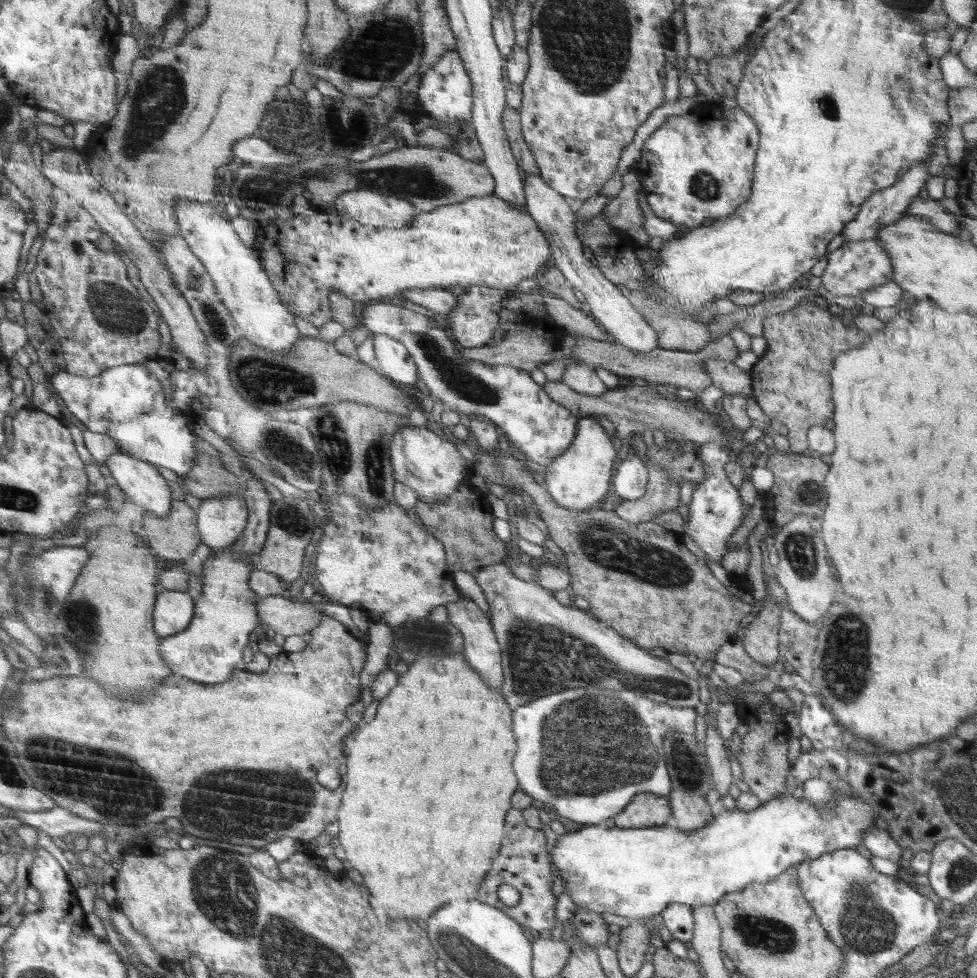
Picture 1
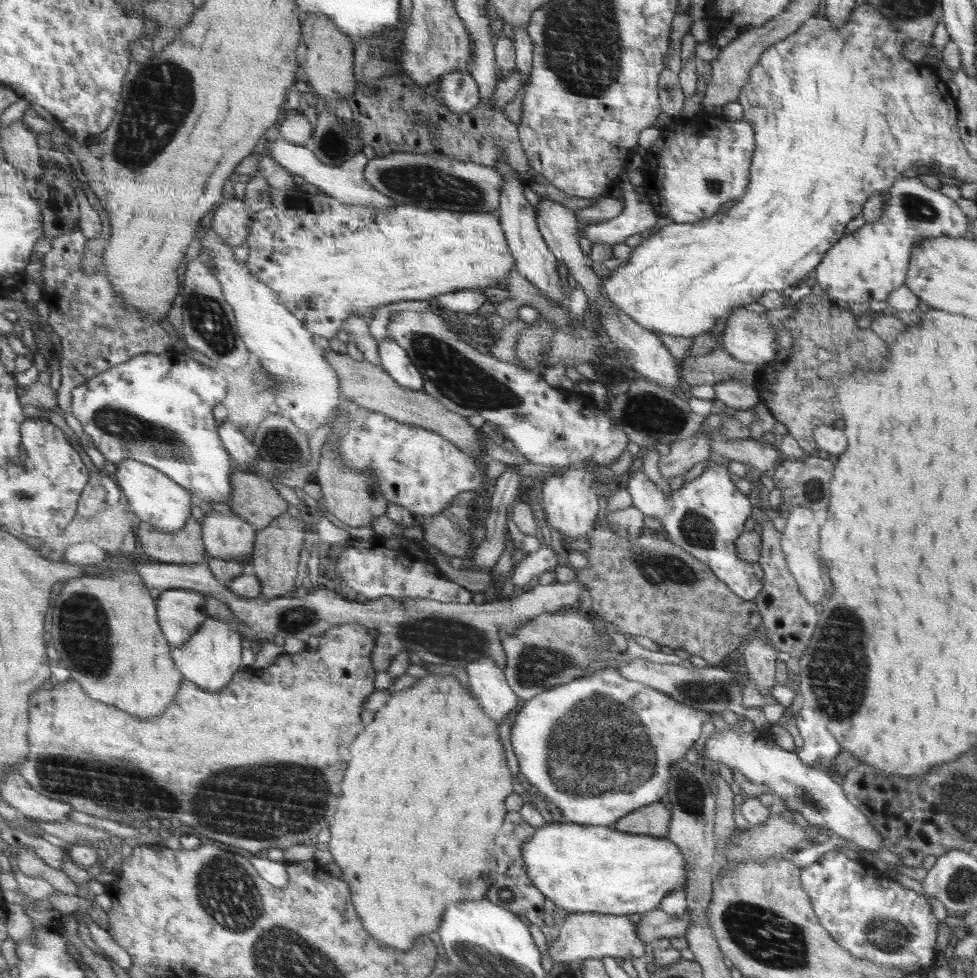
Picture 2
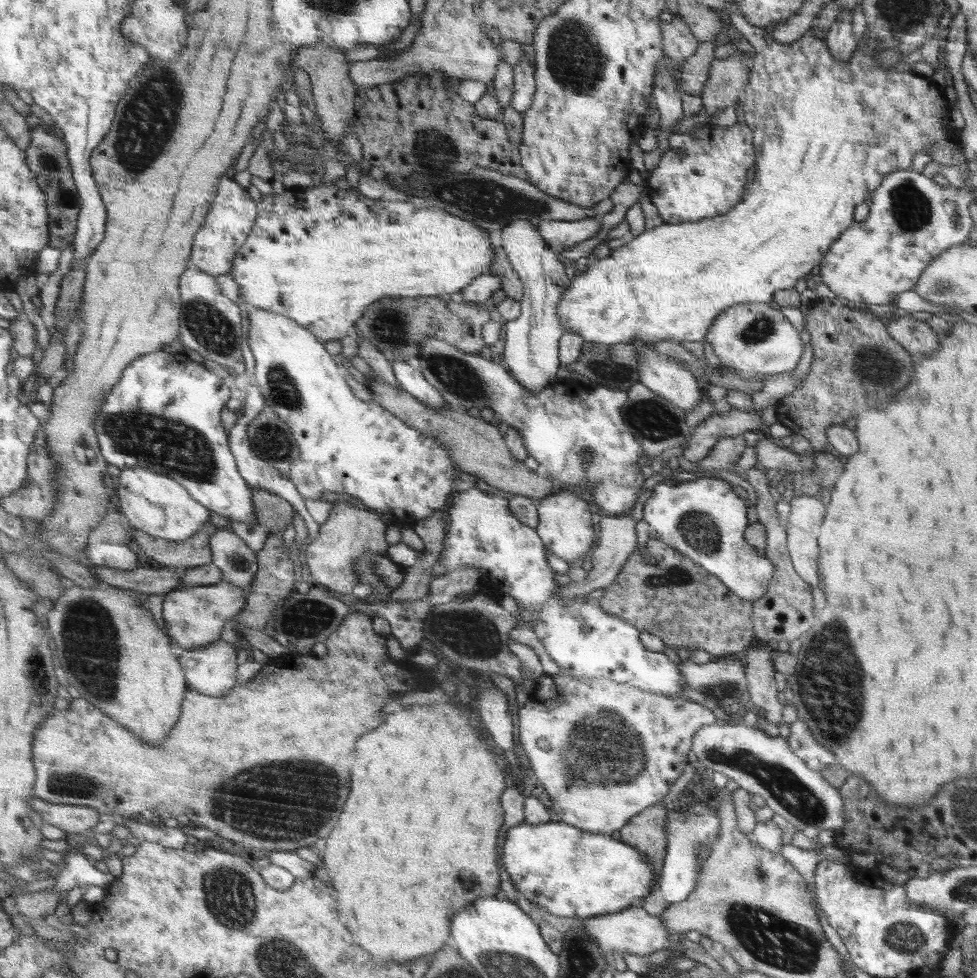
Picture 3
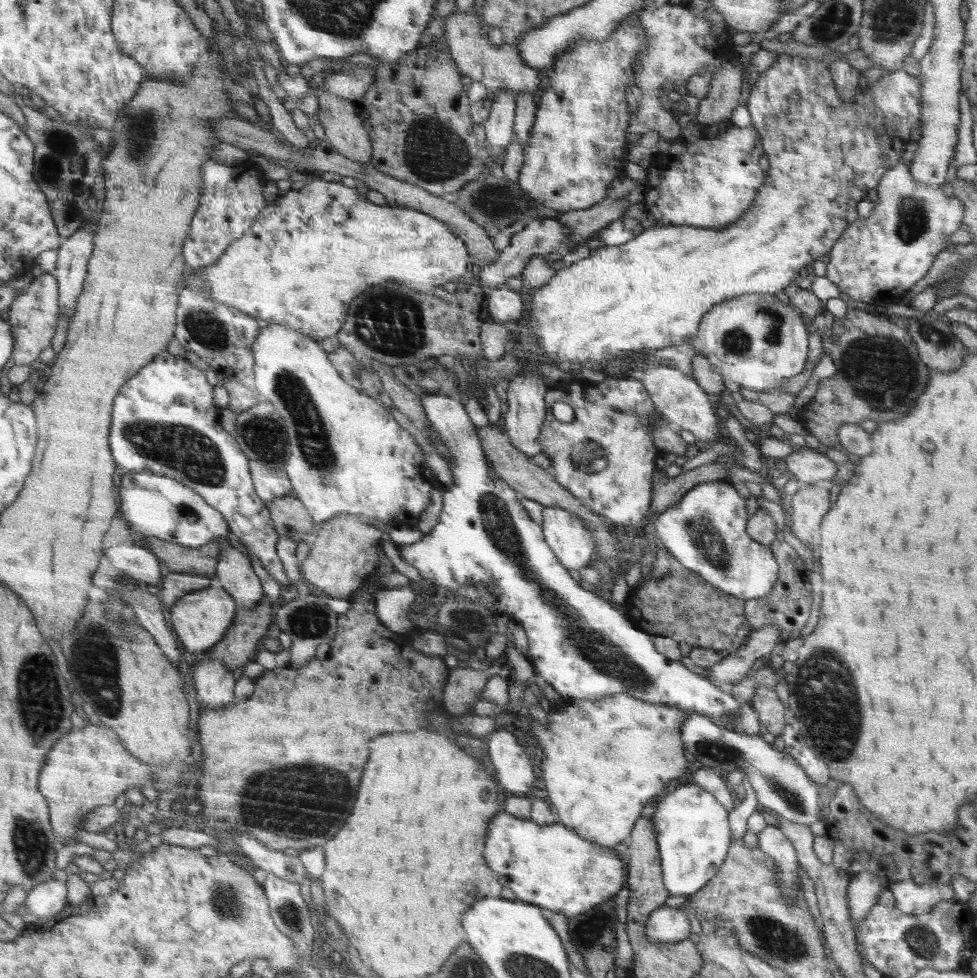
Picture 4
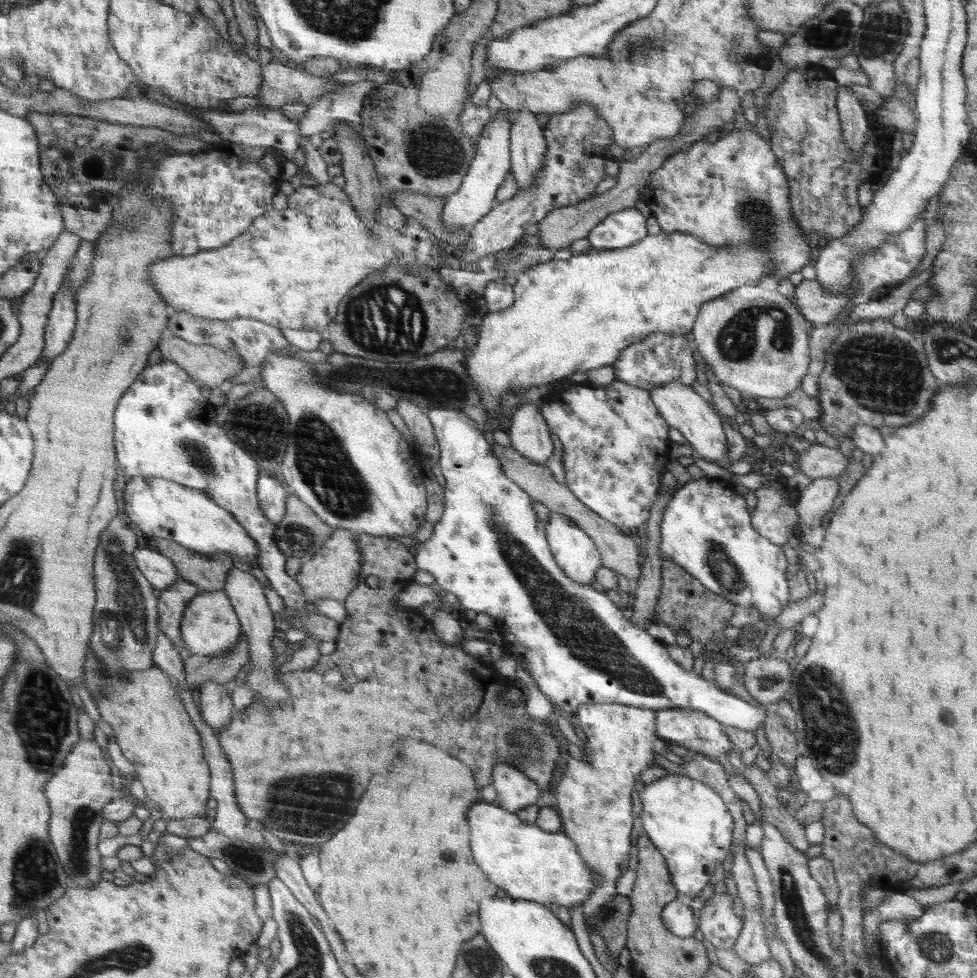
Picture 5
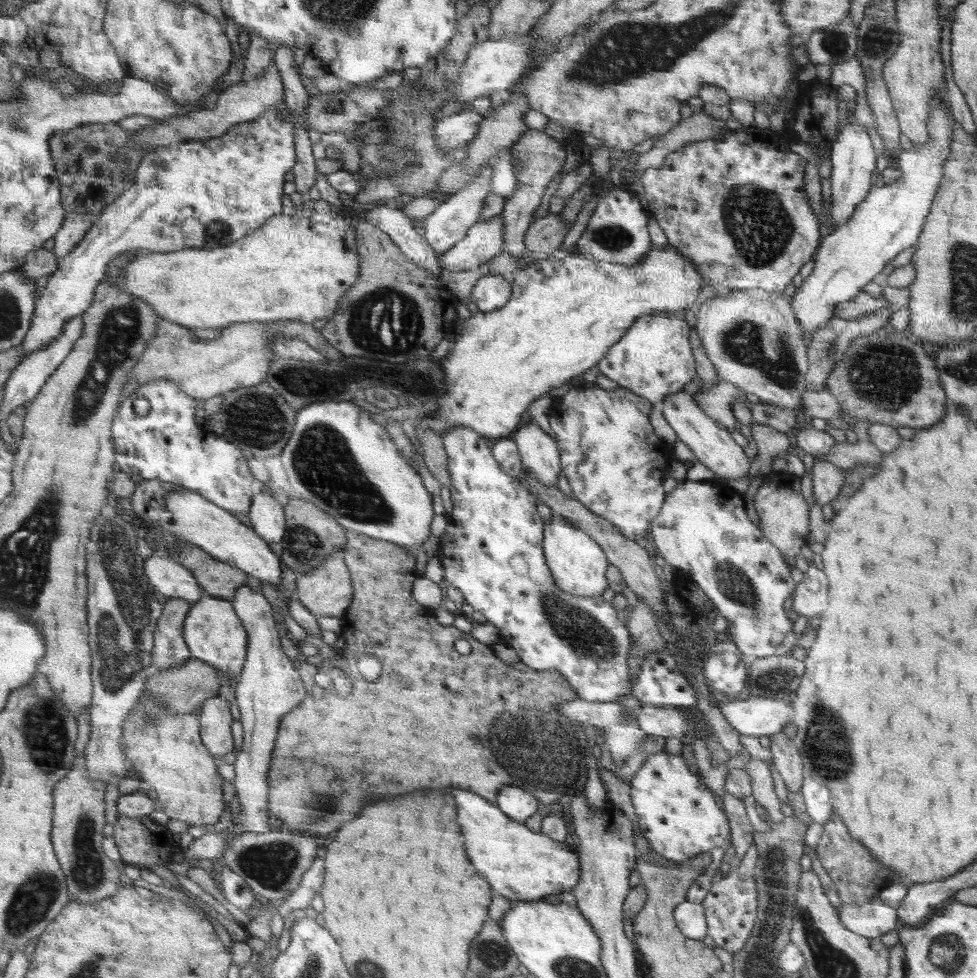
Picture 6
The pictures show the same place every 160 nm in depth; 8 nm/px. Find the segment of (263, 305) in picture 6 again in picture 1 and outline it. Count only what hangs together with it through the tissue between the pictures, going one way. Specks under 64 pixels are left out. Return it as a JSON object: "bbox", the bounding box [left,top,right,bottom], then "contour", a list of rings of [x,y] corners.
{"bbox":[252,193,553,328],"contour":[[[496,193],[488,197],[472,197],[427,213],[417,212],[416,219],[400,229],[376,228],[333,210],[316,212],[312,216],[296,214],[286,221],[274,218],[257,228],[252,250],[260,254],[261,265],[273,279],[282,302],[299,318],[312,322],[317,328],[332,321],[329,298],[334,291],[340,291],[356,304],[364,304],[379,302],[386,296],[410,289],[444,289],[456,284],[513,290],[522,280],[545,272],[553,258],[550,243],[532,215],[527,210],[511,206]]]}

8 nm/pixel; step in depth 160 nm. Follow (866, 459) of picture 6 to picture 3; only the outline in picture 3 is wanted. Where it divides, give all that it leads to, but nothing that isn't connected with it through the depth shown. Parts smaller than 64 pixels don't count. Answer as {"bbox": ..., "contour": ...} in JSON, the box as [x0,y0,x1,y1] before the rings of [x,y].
{"bbox":[754,437,813,472],"contour":[[[760,437],[754,447],[756,460],[762,466],[770,468],[773,472],[800,472],[809,471],[813,465],[800,460],[800,454],[794,453],[788,445],[779,447],[767,438]]]}

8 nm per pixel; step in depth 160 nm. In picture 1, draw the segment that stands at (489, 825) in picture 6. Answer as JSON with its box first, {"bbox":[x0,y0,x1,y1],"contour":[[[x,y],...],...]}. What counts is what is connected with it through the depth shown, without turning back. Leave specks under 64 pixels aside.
{"bbox":[550,793,877,921],"contour":[[[840,793],[831,811],[819,810],[806,798],[797,800],[792,794],[778,795],[760,808],[743,811],[738,808],[721,809],[716,818],[702,829],[683,831],[667,824],[655,827],[623,829],[593,824],[586,828],[573,828],[565,835],[553,837],[550,862],[560,872],[567,892],[576,906],[596,913],[610,912],[631,921],[664,912],[678,902],[688,906],[714,906],[726,894],[744,890],[752,883],[766,884],[791,866],[822,854],[855,848],[863,844],[865,832],[874,825],[877,811],[856,795],[848,798]]]}

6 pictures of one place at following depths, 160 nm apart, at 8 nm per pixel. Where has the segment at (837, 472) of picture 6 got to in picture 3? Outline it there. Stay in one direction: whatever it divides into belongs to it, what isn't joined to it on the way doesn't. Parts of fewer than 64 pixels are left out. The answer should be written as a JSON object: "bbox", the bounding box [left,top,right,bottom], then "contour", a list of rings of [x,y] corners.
{"bbox":[785,495,824,590],"contour":[[[813,495],[798,496],[791,500],[791,514],[785,528],[788,553],[798,576],[811,590],[821,585],[818,579],[818,532],[824,518],[824,502]]]}

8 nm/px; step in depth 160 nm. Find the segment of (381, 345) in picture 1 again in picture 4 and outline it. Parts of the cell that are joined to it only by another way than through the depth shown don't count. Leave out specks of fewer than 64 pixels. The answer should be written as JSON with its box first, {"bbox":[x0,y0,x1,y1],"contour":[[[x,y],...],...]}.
{"bbox":[398,392,742,722],"contour":[[[422,392],[419,395],[427,419],[452,454],[452,461],[448,464],[454,479],[451,487],[443,489],[439,522],[430,534],[414,545],[398,546],[400,558],[418,570],[422,583],[443,586],[459,599],[480,603],[494,614],[508,615],[522,625],[528,639],[528,658],[535,672],[563,699],[597,699],[624,692],[644,702],[712,716],[719,722],[724,722],[731,715],[738,716],[742,703],[729,690],[690,671],[680,661],[660,654],[654,648],[652,635],[646,634],[634,622],[628,622],[610,602],[604,602],[572,580],[545,541],[543,528],[533,522],[529,512],[520,504],[518,492],[504,479],[497,478],[465,406],[457,398],[446,395]]]}

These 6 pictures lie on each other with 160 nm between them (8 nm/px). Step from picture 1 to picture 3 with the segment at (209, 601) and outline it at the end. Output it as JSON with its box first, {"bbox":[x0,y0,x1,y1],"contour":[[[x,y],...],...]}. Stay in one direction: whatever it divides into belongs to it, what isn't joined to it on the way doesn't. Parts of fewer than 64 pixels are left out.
{"bbox":[179,638,236,697],"contour":[[[223,638],[201,649],[181,652],[179,656],[186,680],[200,694],[224,697],[236,682],[236,650]]]}

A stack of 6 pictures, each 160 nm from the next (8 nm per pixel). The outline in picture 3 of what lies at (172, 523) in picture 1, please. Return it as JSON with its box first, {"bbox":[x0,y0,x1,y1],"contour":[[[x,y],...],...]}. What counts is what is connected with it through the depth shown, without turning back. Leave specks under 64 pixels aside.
{"bbox":[133,530,213,569],"contour":[[[136,530],[133,540],[147,557],[169,568],[184,566],[193,569],[213,562],[208,534],[204,531],[198,532],[188,541],[170,541]]]}

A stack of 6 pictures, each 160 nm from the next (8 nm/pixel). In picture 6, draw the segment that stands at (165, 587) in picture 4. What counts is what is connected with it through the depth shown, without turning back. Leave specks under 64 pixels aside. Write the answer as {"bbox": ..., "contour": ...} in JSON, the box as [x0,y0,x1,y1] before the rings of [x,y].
{"bbox":[153,597,193,671],"contour":[[[167,597],[153,634],[153,664],[159,671],[186,664],[193,658],[184,644],[186,614],[189,614],[187,600]]]}

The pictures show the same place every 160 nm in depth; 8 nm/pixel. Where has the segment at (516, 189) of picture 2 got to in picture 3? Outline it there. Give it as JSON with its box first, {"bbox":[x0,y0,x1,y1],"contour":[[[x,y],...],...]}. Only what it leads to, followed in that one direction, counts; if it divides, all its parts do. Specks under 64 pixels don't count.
{"bbox":[501,219,571,394],"contour":[[[529,219],[514,220],[501,231],[501,247],[524,283],[523,297],[520,300],[521,317],[506,323],[504,358],[514,378],[535,394],[546,389],[558,372],[558,340],[563,337],[564,332],[559,307],[571,280],[568,280],[566,268],[556,258],[554,249],[542,238],[540,231],[534,228]]]}

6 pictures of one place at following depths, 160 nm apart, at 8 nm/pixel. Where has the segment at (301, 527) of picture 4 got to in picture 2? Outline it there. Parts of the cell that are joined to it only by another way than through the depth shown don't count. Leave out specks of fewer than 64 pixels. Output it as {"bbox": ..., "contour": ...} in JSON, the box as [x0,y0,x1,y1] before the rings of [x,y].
{"bbox":[226,471,288,530],"contour":[[[234,471],[232,478],[232,500],[226,502],[233,513],[240,515],[242,520],[256,530],[264,529],[274,518],[288,513],[287,501],[284,500],[278,491],[274,489],[269,480],[262,480],[254,474],[244,474],[240,471]]]}

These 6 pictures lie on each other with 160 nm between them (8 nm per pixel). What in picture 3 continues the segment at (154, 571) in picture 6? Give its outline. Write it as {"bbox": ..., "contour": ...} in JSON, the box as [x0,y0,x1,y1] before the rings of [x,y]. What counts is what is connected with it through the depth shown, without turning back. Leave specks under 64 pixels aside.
{"bbox":[84,543,140,569],"contour":[[[123,543],[90,544],[84,557],[96,566],[133,569],[140,565],[138,555]]]}

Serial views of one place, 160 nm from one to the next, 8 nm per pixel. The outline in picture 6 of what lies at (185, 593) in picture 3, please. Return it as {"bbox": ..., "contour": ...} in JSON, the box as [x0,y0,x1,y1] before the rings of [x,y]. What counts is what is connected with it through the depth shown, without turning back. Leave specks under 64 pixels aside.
{"bbox":[184,596,249,682],"contour":[[[214,596],[198,599],[190,609],[189,616],[186,617],[184,636],[186,642],[189,643],[190,651],[193,652],[193,659],[213,666],[223,675],[228,673],[232,677],[237,675],[238,682],[248,658],[249,633],[236,613],[231,600]]]}

